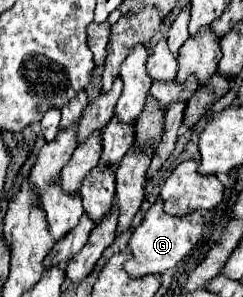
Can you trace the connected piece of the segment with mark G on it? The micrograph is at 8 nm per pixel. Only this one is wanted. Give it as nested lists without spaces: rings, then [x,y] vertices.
[[[158,197],[158,201],[146,211],[142,223],[132,231],[128,243],[128,251],[132,253],[132,259],[124,263],[124,271],[130,277],[142,277],[142,275],[160,275],[172,269],[196,247],[198,239],[202,237],[202,229],[204,229],[204,221],[200,213],[188,213],[182,217],[168,215]]]

